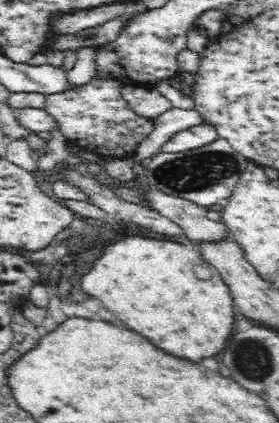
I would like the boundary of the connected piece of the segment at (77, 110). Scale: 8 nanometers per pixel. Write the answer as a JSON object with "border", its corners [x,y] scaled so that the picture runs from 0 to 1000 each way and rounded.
{"border":[[[344,182],[315,199],[254,210],[251,217],[165,222],[154,255],[204,288],[233,326],[258,331],[254,343],[366,364],[366,374],[459,374],[491,345],[548,310],[552,284],[495,274],[430,227],[430,189]]]}

